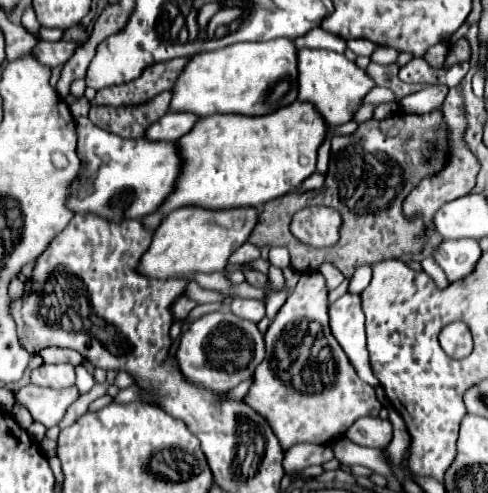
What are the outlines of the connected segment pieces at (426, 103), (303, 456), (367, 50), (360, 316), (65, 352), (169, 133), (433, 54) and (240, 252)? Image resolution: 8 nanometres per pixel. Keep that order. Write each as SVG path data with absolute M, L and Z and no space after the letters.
M432 85L432 87L426 87L418 93L412 93L404 99L400 99L398 107L404 113L420 113L420 115L422 113L432 113L432 111L442 107L442 101L446 99L446 93L448 93L446 85Z
M300 443L300 445L294 445L292 449L286 451L284 471L286 471L288 475L296 475L296 473L304 471L306 467L324 465L324 463L330 461L332 457L334 457L334 453L332 453L332 447L328 447L328 445Z
M354 39L354 41L348 41L348 49L354 51L356 55L366 55L370 57L372 51L376 49L376 45L372 41L362 41L362 39Z
M346 293L330 307L330 327L342 349L346 351L350 363L354 365L358 377L368 385L376 387L378 379L372 375L366 351L366 333L364 333L364 313L362 301L356 293Z
M46 347L46 349L40 349L38 355L44 359L44 363L72 363L72 365L78 365L82 363L82 355L78 355L76 351L72 349L62 349L62 347Z
M166 113L160 121L150 125L150 129L146 129L146 139L148 141L176 141L192 129L196 119L198 117L192 113Z
M438 43L434 47L430 47L424 55L424 59L432 65L432 67L442 67L444 61L446 61L446 55L448 55L448 45L446 43Z
M248 242L239 247L229 258L229 264L242 264L260 258L260 249Z

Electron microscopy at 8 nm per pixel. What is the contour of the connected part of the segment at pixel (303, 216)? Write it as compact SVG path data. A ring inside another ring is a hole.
M306 207L292 219L290 231L306 245L328 247L338 241L338 227L342 219L330 207Z

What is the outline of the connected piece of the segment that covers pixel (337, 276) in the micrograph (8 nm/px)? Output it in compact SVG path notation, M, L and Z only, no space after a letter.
M322 263L322 265L318 267L318 271L326 277L326 285L328 285L328 289L336 289L336 287L344 281L344 275L340 273L340 269L338 269L336 265Z

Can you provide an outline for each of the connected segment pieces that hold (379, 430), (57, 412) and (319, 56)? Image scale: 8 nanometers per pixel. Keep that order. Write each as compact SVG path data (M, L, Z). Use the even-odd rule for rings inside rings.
M362 417L346 431L346 437L362 447L386 449L392 441L392 423L380 417Z
M26 385L16 391L16 401L32 413L34 421L44 423L46 427L54 427L78 397L80 393L76 385L72 385L70 389L46 389L38 385Z
M300 49L298 51L298 101L312 103L318 107L318 113L330 123L330 125L342 125L352 119L356 109L362 103L362 97L374 87L374 81L368 77L366 71L358 69L354 61L348 61L344 55L324 49Z

